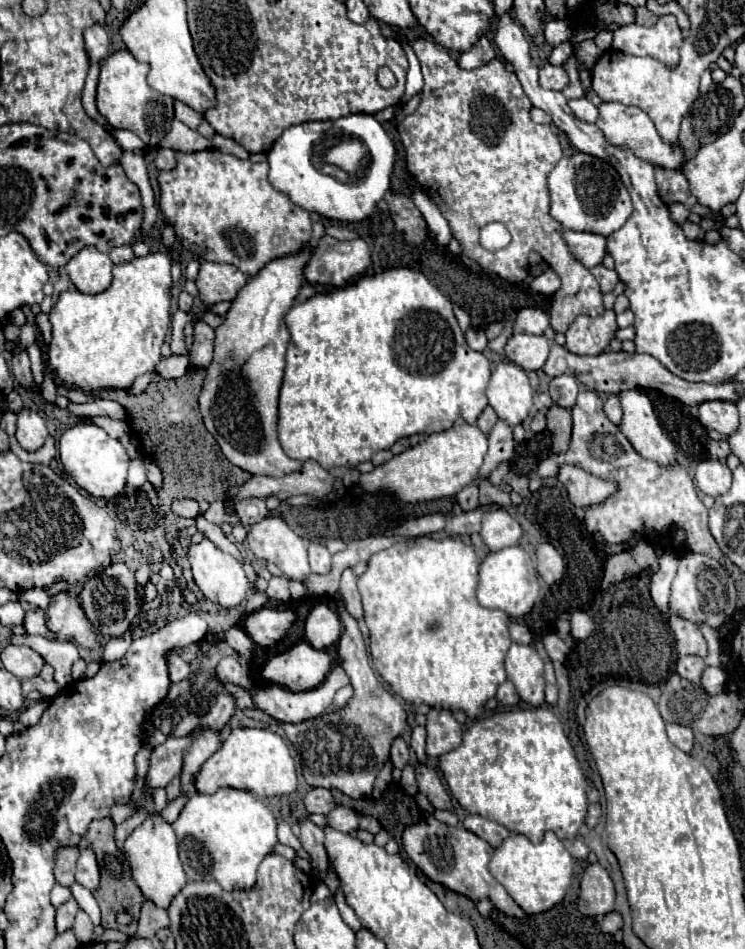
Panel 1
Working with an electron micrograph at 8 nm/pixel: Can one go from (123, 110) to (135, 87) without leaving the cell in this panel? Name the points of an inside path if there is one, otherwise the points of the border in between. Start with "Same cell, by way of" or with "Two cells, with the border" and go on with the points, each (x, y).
Same cell, by way of (120, 90)

